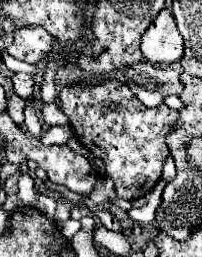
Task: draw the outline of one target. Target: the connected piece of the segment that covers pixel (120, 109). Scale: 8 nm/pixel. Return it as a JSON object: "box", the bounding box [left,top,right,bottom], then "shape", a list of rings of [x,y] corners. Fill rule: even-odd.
{"box":[59,79,179,199],"shape":[[[111,79],[111,81],[103,81],[97,87],[91,89],[83,89],[83,87],[63,87],[59,93],[59,101],[61,101],[61,109],[69,115],[71,127],[75,131],[75,137],[79,139],[79,143],[83,147],[87,147],[95,157],[99,157],[105,163],[107,175],[113,179],[115,183],[115,191],[117,197],[121,199],[139,199],[145,197],[159,181],[161,177],[161,169],[163,163],[169,155],[165,137],[167,131],[175,129],[175,121],[179,119],[179,111],[169,109],[167,105],[159,105],[159,107],[145,107],[133,93],[131,89],[127,89],[127,85],[123,81]]]}

